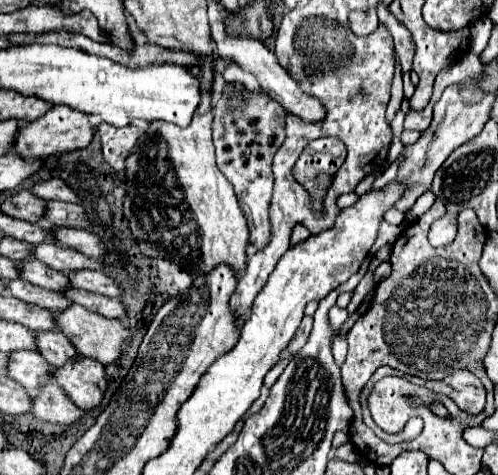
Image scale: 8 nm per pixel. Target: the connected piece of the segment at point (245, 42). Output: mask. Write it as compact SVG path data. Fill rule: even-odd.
M213 22L211 24L211 34L213 34L213 40L217 44L217 56L221 58L229 58L233 60L239 68L243 68L245 72L251 72L257 82L261 84L261 88L271 94L271 98L275 98L279 104L283 104L287 108L287 112L293 112L297 116L301 116L305 122L319 122L323 116L325 116L325 108L319 100L303 94L303 90L295 84L295 80L287 74L285 68L279 66L275 54L261 42L261 40L255 40L255 38L245 38L245 36L231 36L223 22Z

